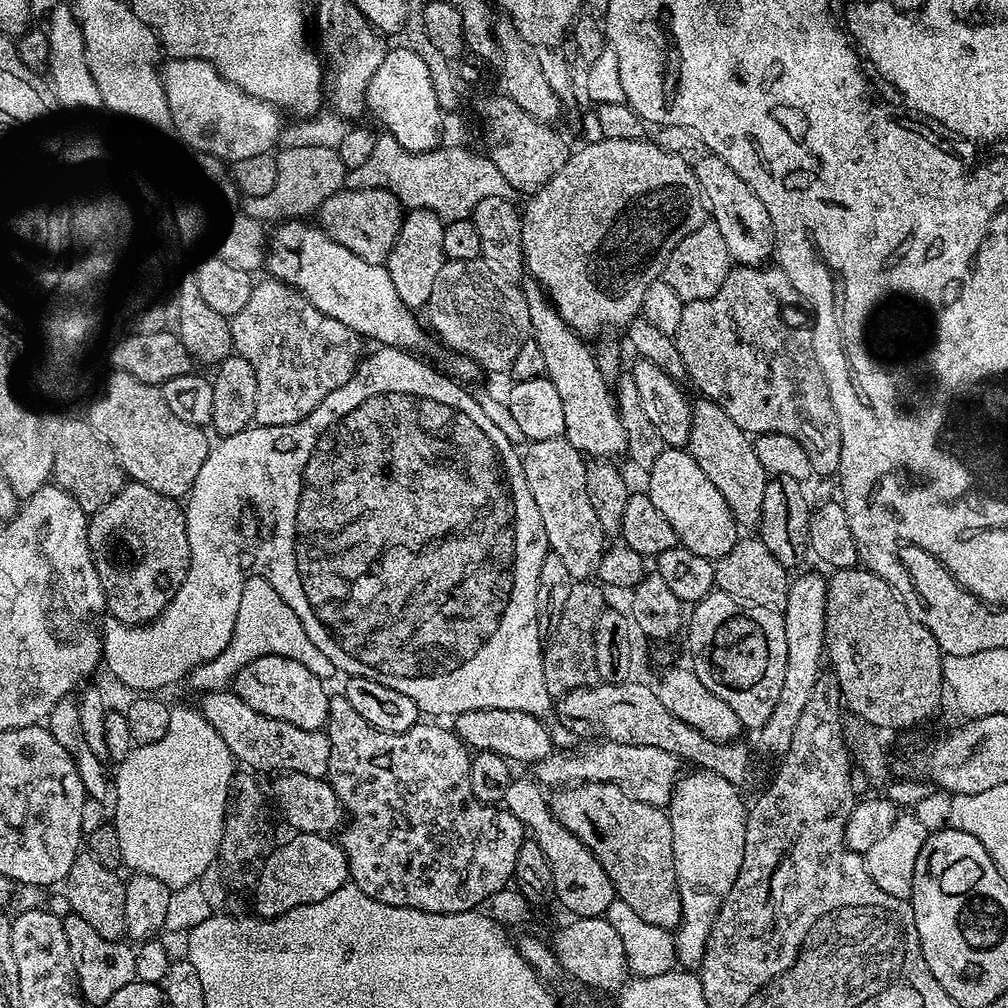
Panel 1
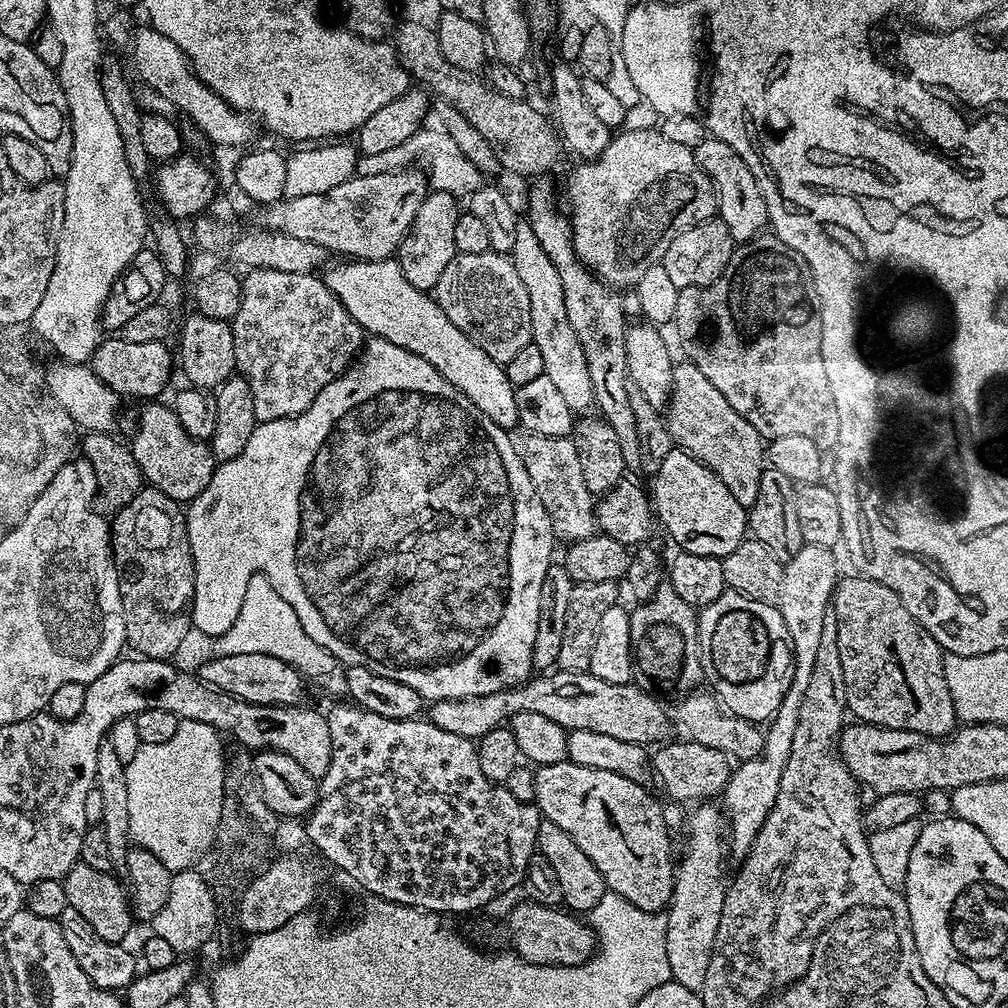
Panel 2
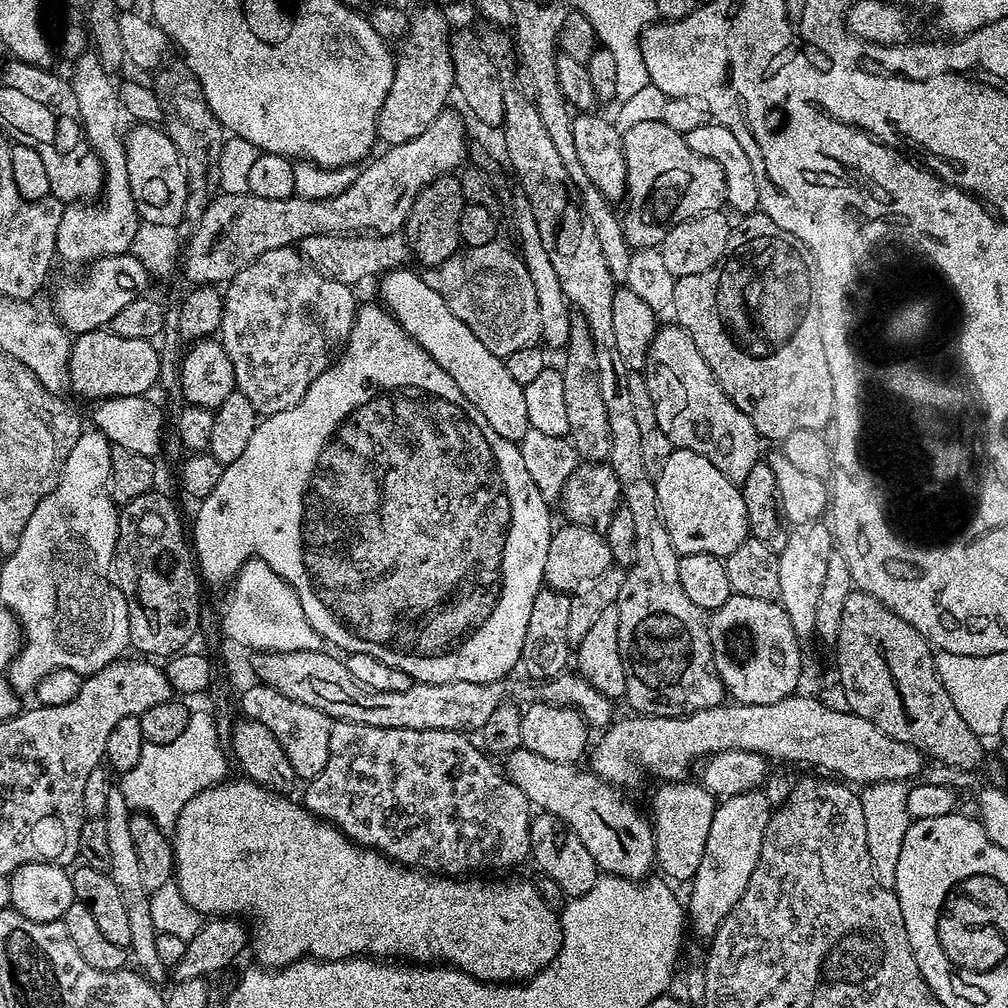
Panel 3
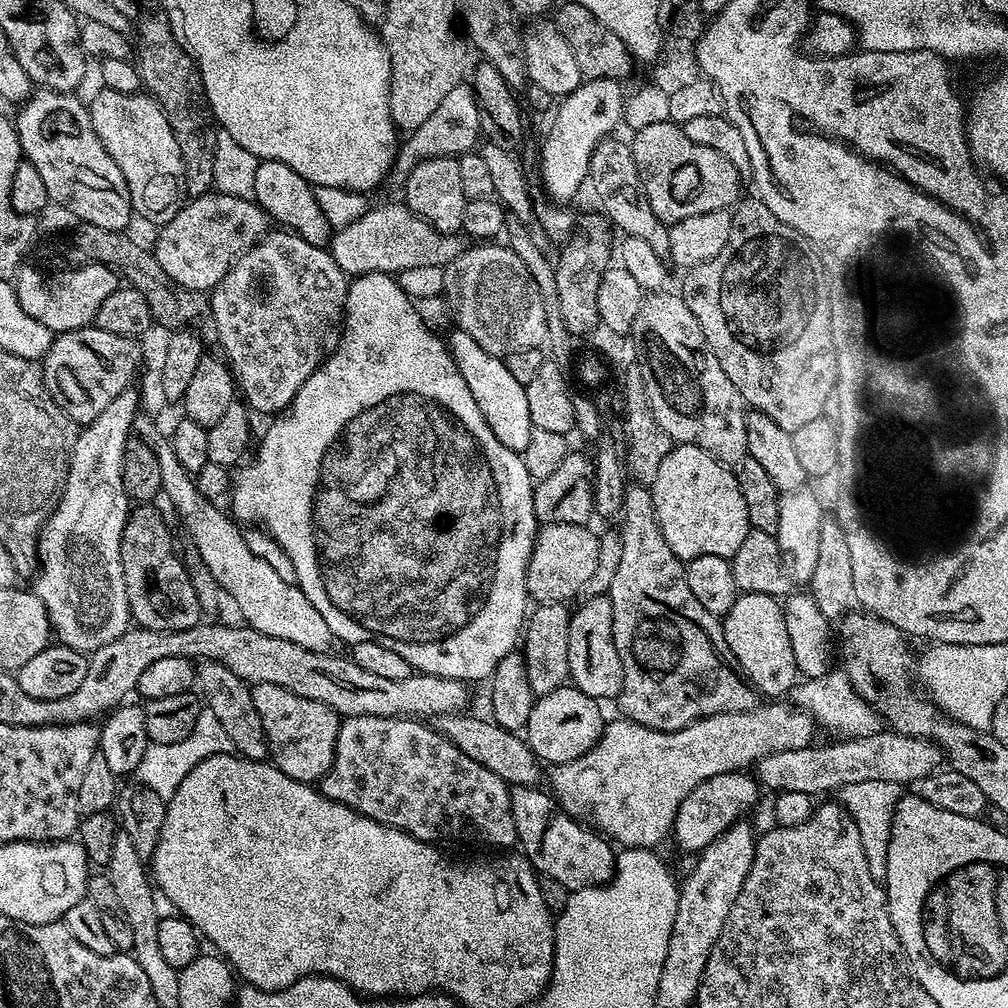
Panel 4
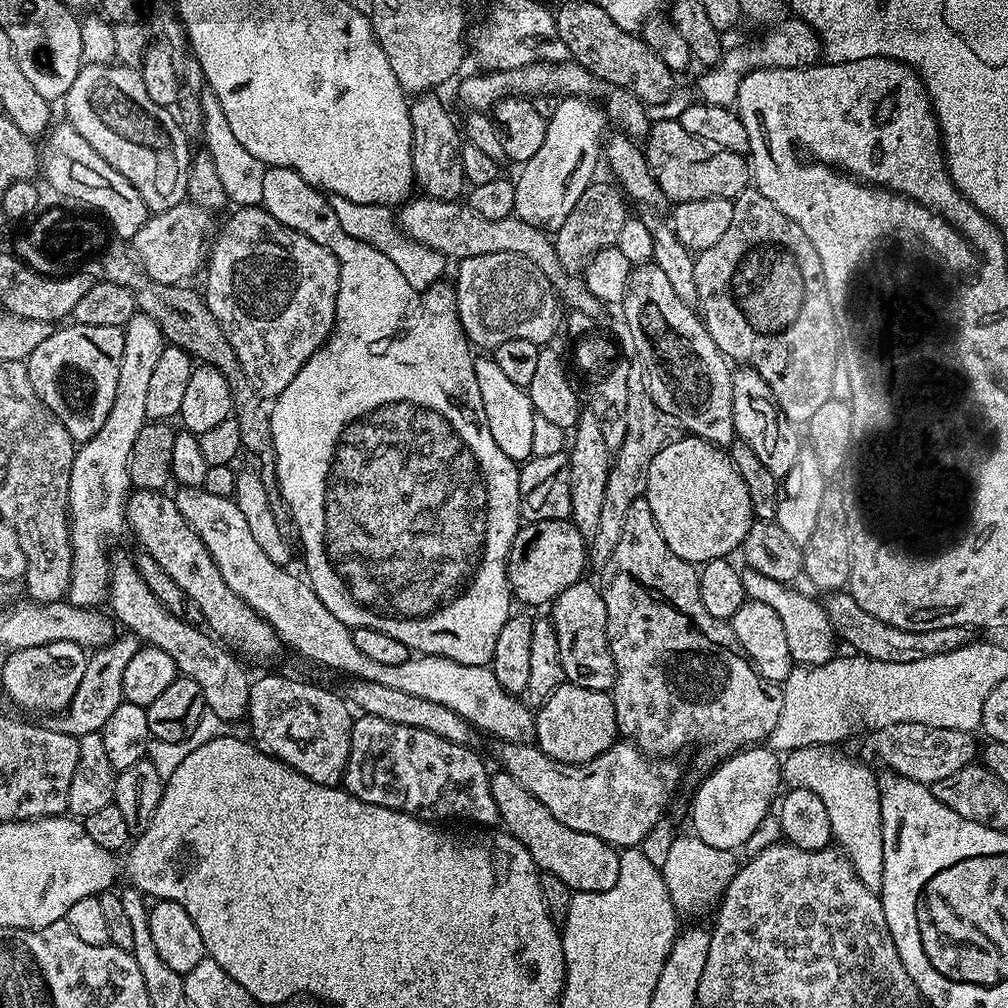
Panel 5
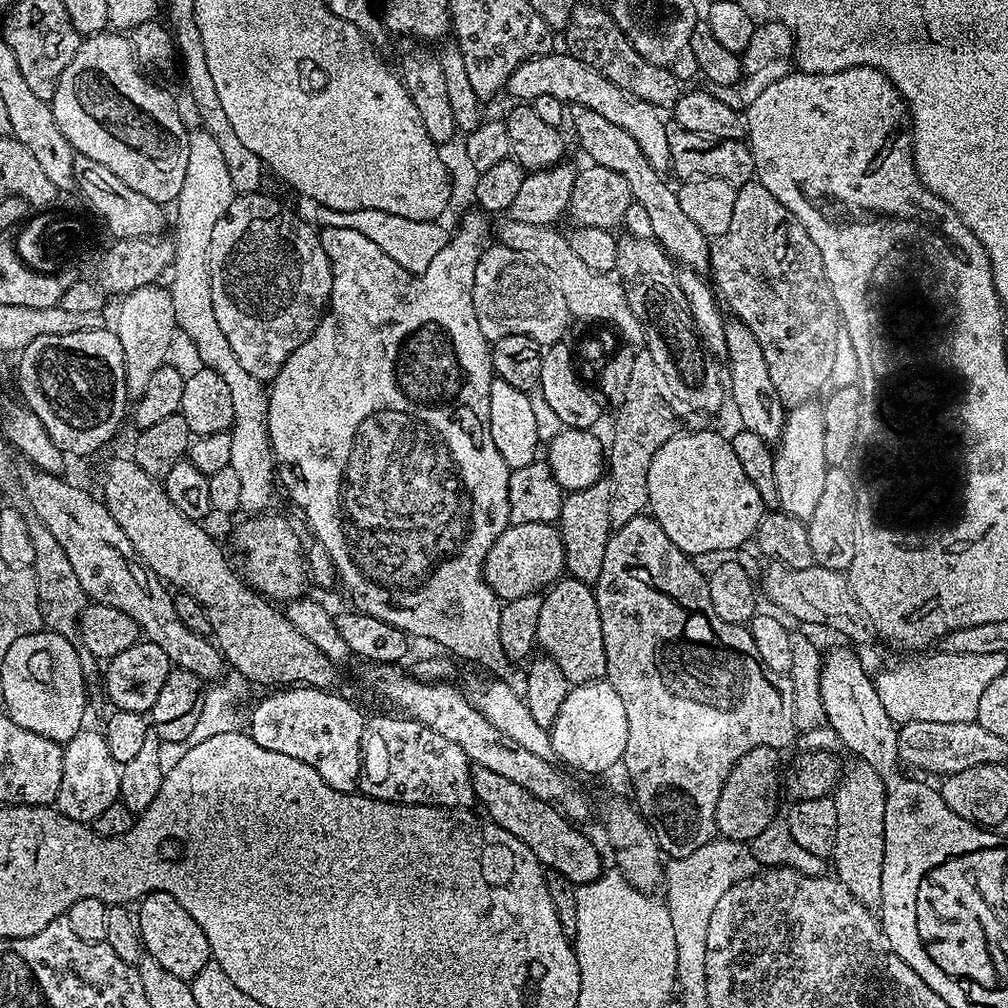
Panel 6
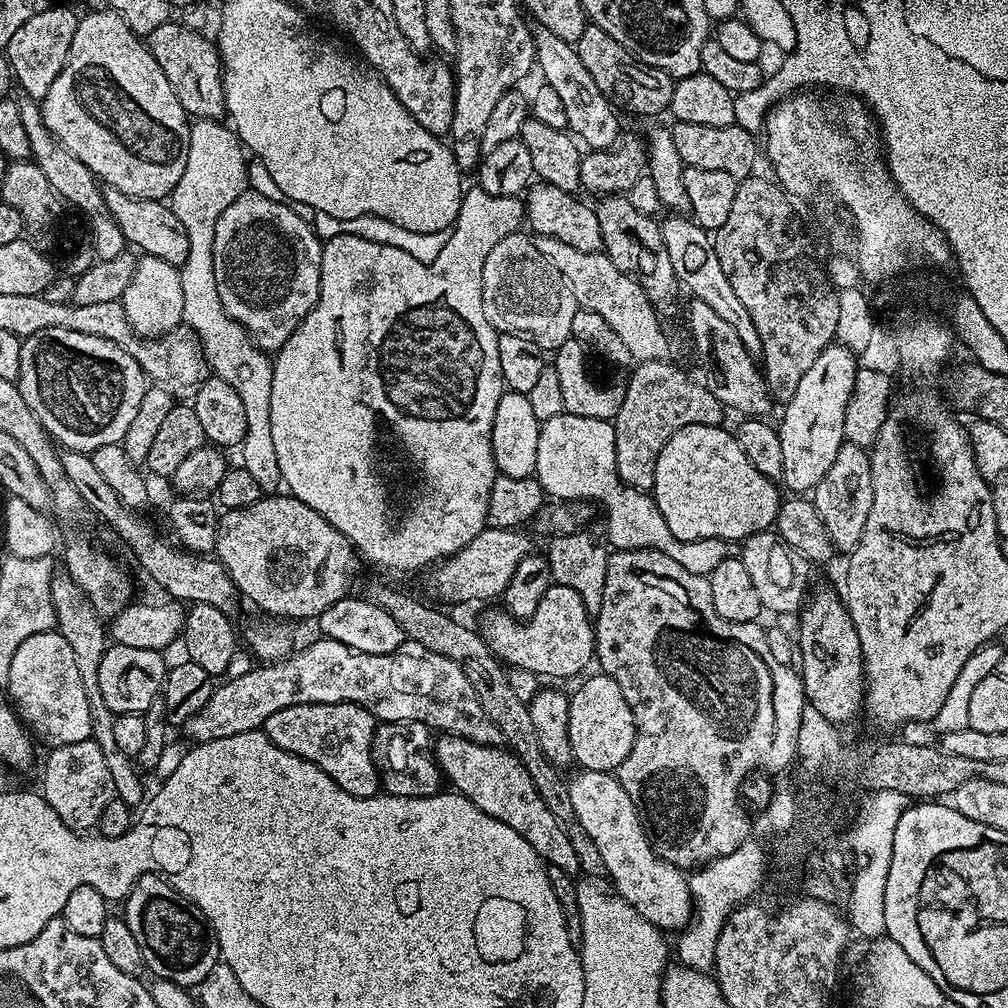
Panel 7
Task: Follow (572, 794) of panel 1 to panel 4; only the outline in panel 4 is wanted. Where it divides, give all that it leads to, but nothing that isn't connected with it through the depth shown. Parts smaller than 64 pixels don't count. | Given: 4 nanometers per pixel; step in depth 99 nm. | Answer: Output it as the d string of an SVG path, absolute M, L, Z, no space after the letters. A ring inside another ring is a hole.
M467 711L442 714L435 717L434 727L447 740L454 742L454 746L458 746L458 750L462 750L462 754L466 754L466 758L474 758L474 762L478 762L478 766L486 766L486 770L498 774L498 778L505 780L509 786L521 784L530 788L541 783L541 761L536 759L523 735L498 726L491 718L483 720L480 716L468 715Z

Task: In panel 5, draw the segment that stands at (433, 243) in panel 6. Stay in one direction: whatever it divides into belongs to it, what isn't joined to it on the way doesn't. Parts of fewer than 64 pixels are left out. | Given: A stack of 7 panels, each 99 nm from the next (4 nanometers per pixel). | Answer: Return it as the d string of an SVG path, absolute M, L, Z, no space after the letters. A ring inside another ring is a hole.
M335 196L331 201L342 230L345 230L346 234L350 234L351 237L366 241L368 245L374 246L382 254L386 254L390 262L393 262L394 266L405 275L406 282L412 289L424 291L431 288L433 284L439 283L443 277L441 274L448 264L447 257L441 255L440 252L430 250L429 247L422 246L417 240L410 239L400 231L389 205L354 203L341 196Z

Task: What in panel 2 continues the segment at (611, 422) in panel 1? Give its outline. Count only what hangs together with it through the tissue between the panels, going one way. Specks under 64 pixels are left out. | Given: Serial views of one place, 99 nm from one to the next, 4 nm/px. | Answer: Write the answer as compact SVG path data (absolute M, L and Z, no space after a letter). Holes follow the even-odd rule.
M520 218L516 221L514 250L510 253L510 259L514 270L518 270L518 278L522 278L522 286L526 286L526 295L530 298L532 343L536 344L539 352L542 353L544 375L550 378L550 382L554 382L554 386L562 393L566 406L570 406L574 414L587 413L595 405L596 395L594 386L590 382L590 370L586 366L586 354L582 354L582 342L578 342L578 334L574 334L574 326L570 326L570 318L566 315L566 294L562 294L562 278L558 278L558 270L554 270L554 262L550 262L546 250L542 250L538 238L534 238L534 230L528 225L527 219Z

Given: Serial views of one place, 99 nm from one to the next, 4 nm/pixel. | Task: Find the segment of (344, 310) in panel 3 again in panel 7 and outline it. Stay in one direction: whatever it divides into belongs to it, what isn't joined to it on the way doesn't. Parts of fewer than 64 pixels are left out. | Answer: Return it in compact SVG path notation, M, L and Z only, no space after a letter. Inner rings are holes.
M245 190L241 196L234 198L234 202L230 202L218 218L214 230L214 282L218 282L218 298L222 298L226 314L247 330L260 348L275 354L318 302L322 240L316 235L313 225L307 219L304 221L291 203L275 195L272 197L264 192L252 191Z

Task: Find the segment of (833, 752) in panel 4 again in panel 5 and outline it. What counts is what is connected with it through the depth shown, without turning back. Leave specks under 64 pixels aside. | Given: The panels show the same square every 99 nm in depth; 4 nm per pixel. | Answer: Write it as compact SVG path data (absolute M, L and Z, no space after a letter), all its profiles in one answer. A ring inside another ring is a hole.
M902 722L894 726L878 728L867 733L864 740L863 759L877 760L889 772L897 772L919 784L931 785L950 774L961 772L966 765L973 763L978 756L976 736L962 730L945 728L925 728L923 724Z

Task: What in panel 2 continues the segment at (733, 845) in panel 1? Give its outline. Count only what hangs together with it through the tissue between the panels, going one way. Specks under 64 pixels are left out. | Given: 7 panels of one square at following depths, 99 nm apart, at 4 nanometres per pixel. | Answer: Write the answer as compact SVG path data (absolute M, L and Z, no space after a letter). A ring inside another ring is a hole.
M700 802L695 805L696 808L688 816L688 849L684 852L684 857L679 857L678 863L674 868L674 879L672 881L672 900L667 906L666 915L668 921L666 922L666 953L667 961L670 962L670 974L672 980L677 984L686 986L686 990L691 992L703 993L704 983L706 982L706 970L710 966L710 958L712 957L712 951L714 950L714 942L716 941L716 935L718 934L718 921L722 919L722 902L724 901L724 894L726 891L726 876L724 880L724 856L726 860L726 817L719 807L716 808L712 802Z

